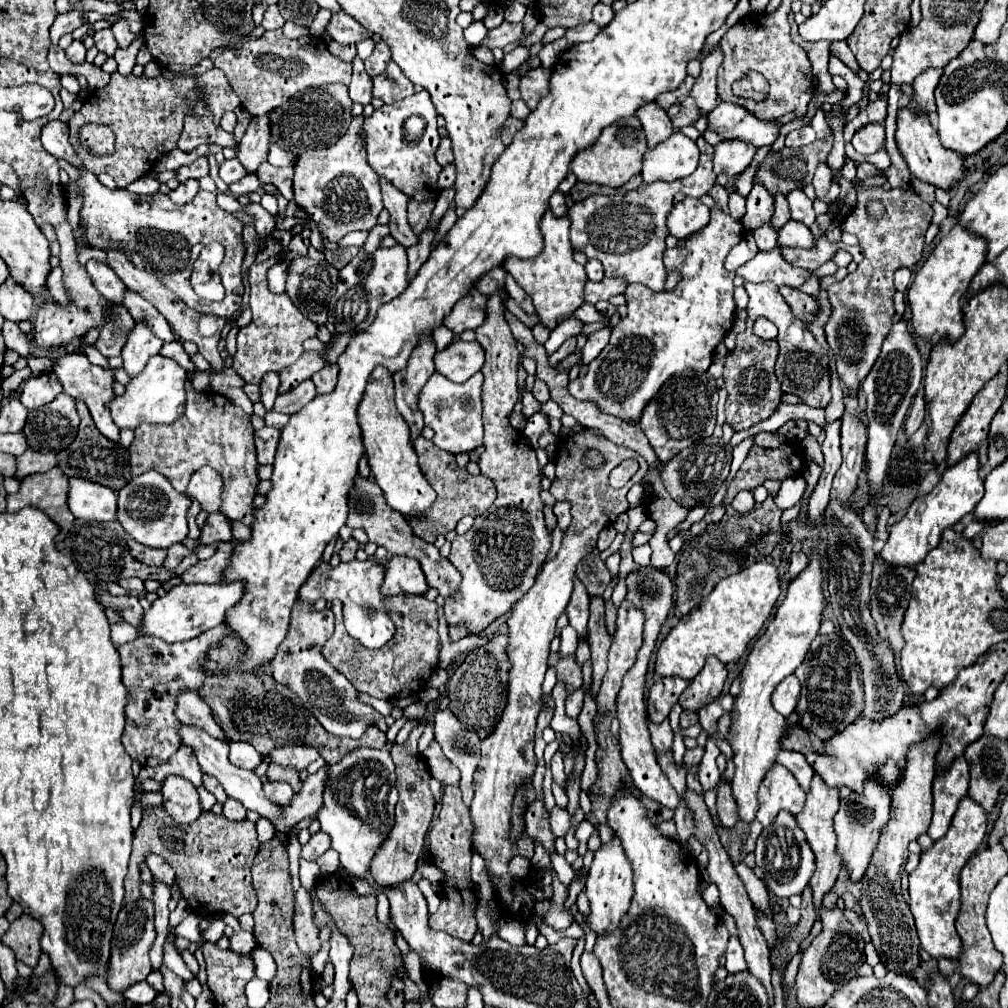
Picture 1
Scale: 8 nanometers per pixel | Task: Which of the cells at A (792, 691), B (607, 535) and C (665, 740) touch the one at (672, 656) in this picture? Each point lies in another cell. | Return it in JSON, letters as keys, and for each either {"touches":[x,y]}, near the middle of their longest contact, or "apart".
{"A":"apart","B":"apart","C":"apart"}

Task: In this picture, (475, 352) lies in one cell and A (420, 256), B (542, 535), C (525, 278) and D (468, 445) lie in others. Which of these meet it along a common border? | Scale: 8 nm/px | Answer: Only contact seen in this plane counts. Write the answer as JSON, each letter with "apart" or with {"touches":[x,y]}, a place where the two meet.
{"A":"apart","B":{"touches":[482,351]},"C":"apart","D":{"touches":[455,381]}}

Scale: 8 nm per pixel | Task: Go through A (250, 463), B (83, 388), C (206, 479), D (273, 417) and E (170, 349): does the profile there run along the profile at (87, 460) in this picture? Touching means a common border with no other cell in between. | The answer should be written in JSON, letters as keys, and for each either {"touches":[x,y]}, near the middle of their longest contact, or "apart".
{"A":{"touches":[128,463]},"B":{"touches":[94,424]},"C":"apart","D":"apart","E":"apart"}

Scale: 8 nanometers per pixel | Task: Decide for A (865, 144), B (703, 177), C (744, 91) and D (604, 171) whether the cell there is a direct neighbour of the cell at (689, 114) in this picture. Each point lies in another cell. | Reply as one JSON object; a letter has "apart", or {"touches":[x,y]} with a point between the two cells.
{"A":"apart","B":"apart","C":"apart","D":"apart"}

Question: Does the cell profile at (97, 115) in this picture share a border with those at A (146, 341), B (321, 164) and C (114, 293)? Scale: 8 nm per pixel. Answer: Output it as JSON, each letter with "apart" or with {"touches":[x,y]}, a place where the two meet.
{"A":"apart","B":"apart","C":"apart"}

